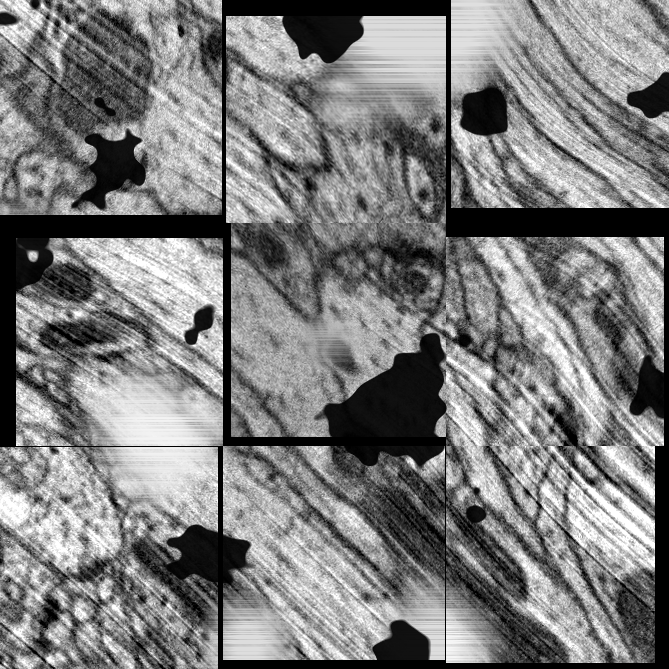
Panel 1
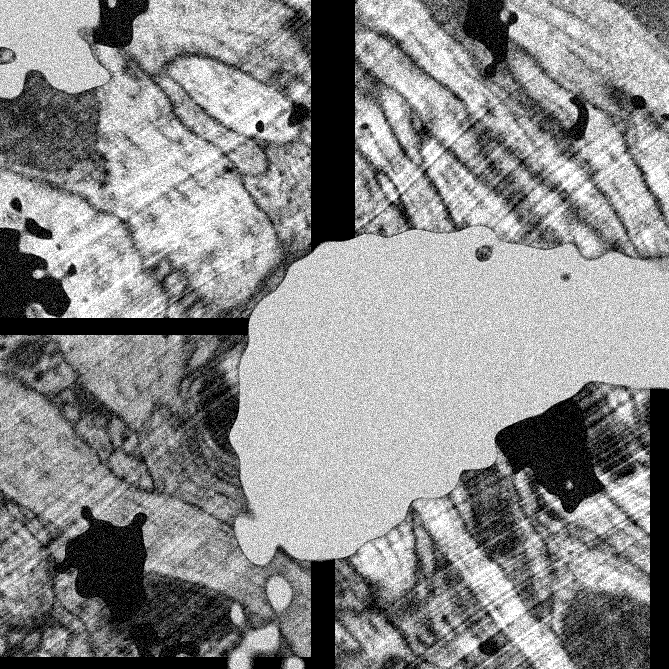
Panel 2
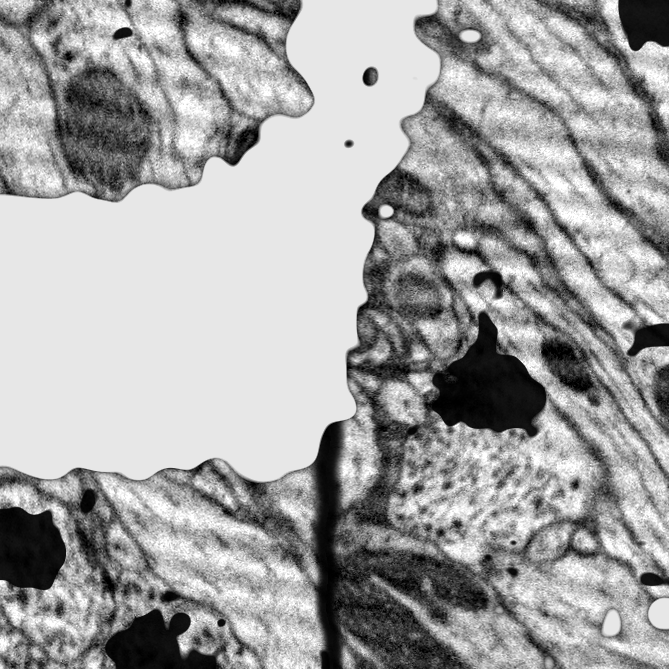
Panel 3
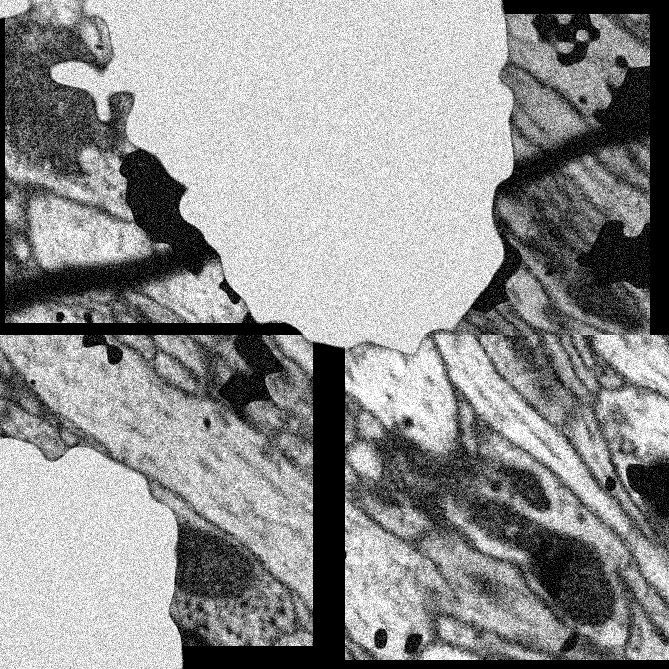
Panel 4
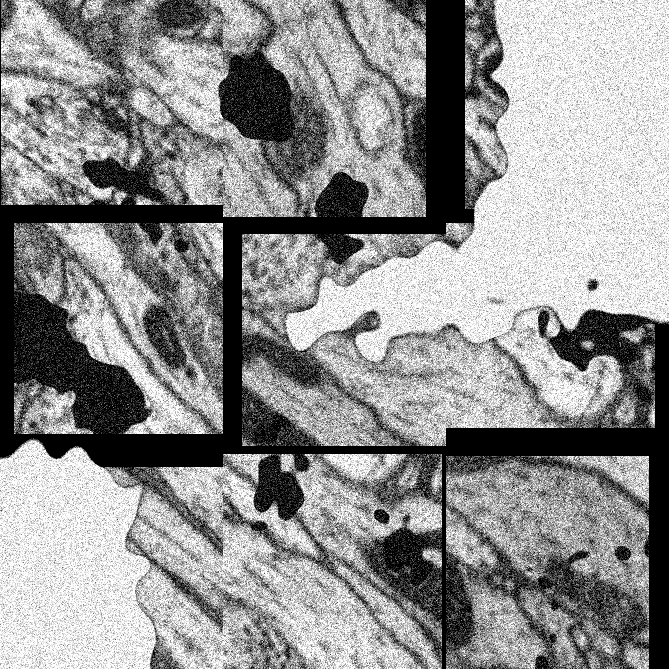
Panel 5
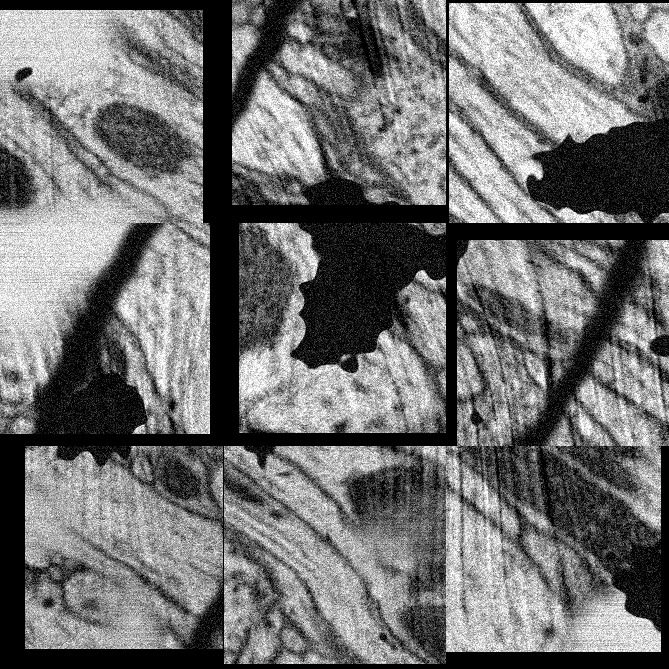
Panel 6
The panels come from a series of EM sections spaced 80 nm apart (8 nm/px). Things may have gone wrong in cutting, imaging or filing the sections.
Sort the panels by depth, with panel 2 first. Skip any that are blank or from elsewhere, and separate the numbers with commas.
2, 4, 1, 6, 3, 5

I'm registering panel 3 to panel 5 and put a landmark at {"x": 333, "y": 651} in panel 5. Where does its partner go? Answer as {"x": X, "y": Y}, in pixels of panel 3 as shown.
{"x": 305, "y": 667}

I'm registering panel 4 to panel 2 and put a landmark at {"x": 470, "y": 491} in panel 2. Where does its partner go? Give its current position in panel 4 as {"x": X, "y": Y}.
{"x": 515, "y": 359}

